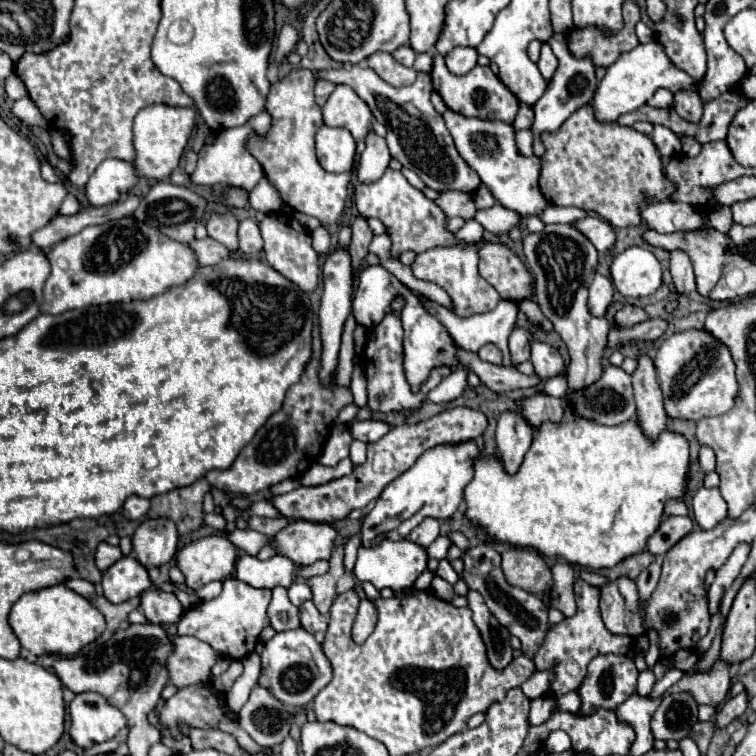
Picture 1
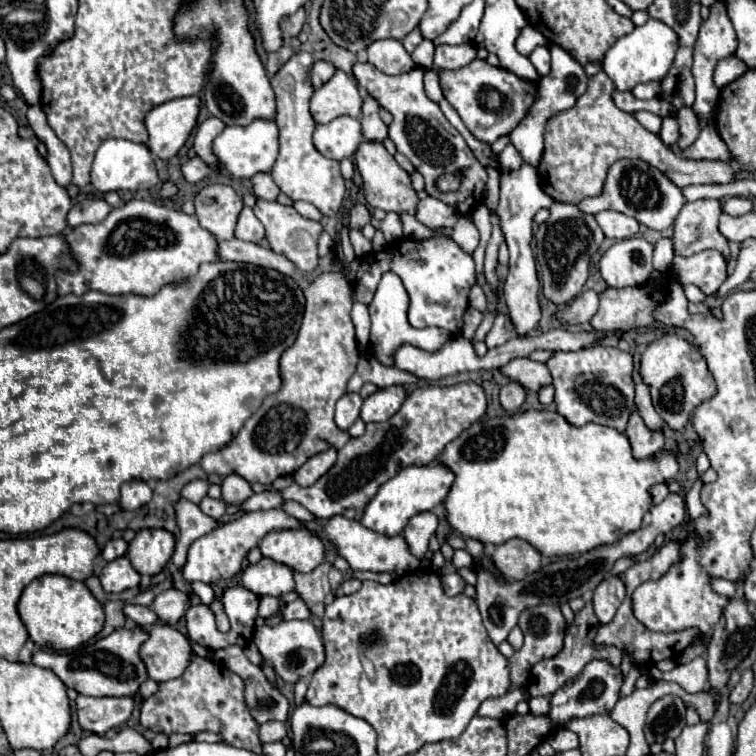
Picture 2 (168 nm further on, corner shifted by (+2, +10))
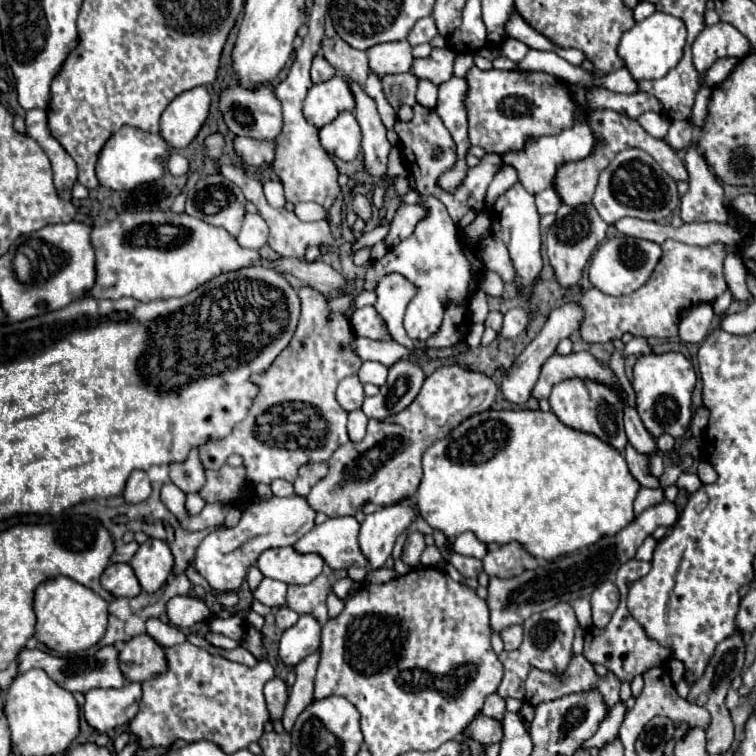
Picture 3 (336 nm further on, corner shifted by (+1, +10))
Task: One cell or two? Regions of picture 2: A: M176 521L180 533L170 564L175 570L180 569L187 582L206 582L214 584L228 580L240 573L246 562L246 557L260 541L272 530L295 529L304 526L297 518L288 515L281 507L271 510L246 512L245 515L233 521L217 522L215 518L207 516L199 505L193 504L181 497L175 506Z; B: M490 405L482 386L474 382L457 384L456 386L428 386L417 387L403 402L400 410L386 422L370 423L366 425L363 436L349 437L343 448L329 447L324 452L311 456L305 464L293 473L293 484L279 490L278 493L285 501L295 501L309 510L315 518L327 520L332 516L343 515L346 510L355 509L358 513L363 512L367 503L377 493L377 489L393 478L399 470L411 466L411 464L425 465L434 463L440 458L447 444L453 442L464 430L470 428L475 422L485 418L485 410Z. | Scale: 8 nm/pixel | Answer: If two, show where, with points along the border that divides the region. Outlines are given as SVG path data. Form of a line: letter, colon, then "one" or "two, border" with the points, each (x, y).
A: two, border (222, 522), (217, 527), (198, 537), (187, 548), (185, 563), (181, 570)
B: two, border (338, 449), (336, 460), (331, 467), (310, 485), (300, 485), (294, 482)

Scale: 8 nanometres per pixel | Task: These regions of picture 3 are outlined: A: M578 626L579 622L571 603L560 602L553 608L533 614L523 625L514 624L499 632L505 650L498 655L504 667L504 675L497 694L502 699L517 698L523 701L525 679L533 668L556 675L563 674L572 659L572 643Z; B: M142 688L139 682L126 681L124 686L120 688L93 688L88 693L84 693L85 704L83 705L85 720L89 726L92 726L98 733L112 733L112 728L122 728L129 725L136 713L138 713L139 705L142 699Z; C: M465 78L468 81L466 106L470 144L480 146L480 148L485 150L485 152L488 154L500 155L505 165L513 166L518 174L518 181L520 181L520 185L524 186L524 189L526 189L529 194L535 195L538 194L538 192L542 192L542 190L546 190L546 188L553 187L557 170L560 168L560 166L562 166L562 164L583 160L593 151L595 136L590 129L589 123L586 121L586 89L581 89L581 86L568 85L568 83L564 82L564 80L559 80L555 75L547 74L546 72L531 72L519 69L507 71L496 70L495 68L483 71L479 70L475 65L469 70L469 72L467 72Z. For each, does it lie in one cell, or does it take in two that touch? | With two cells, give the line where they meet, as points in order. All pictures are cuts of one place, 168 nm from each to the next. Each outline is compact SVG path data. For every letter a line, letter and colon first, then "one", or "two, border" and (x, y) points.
A: two, border (523, 625), (522, 639), (519, 645), (514, 649), (505, 650)
B: one
C: two, border (569, 85), (578, 104), (574, 124), (553, 135), (531, 140), (518, 151), (500, 156)

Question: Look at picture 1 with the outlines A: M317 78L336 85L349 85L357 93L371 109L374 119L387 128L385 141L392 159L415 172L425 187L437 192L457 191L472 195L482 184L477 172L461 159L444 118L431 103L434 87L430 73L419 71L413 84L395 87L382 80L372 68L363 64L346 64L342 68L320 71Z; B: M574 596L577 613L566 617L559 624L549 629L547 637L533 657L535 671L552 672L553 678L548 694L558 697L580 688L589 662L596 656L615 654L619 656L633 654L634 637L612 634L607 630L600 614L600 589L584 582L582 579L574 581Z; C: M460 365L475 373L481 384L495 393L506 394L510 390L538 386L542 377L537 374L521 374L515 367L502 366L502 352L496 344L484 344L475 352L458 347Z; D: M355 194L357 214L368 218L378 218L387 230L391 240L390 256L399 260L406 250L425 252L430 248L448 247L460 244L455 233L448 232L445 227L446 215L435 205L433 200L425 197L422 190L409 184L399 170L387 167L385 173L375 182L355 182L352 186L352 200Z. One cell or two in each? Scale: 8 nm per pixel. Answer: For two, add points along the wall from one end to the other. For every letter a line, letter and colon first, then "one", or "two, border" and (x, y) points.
A: one
B: one
C: two, border (476, 352), (484, 361), (500, 365)
D: one

